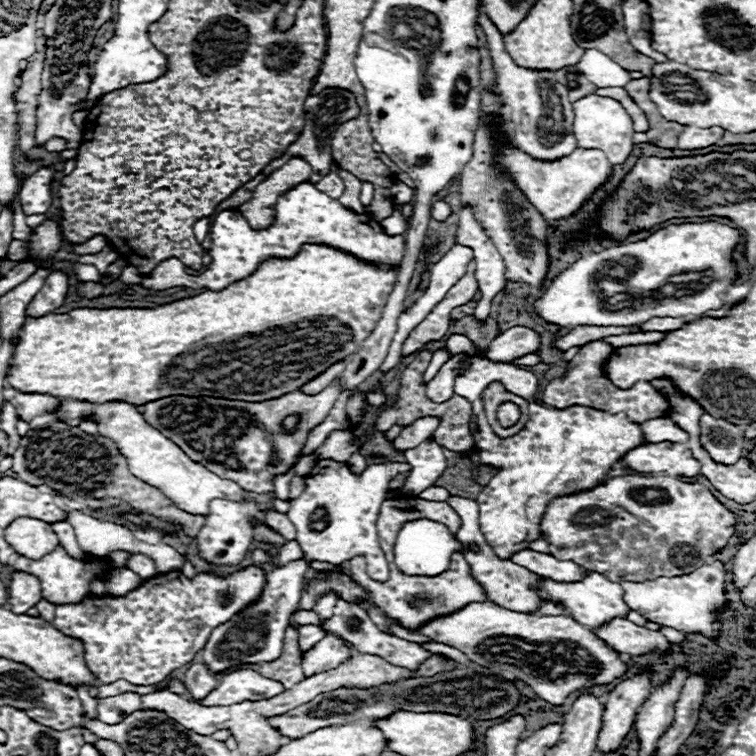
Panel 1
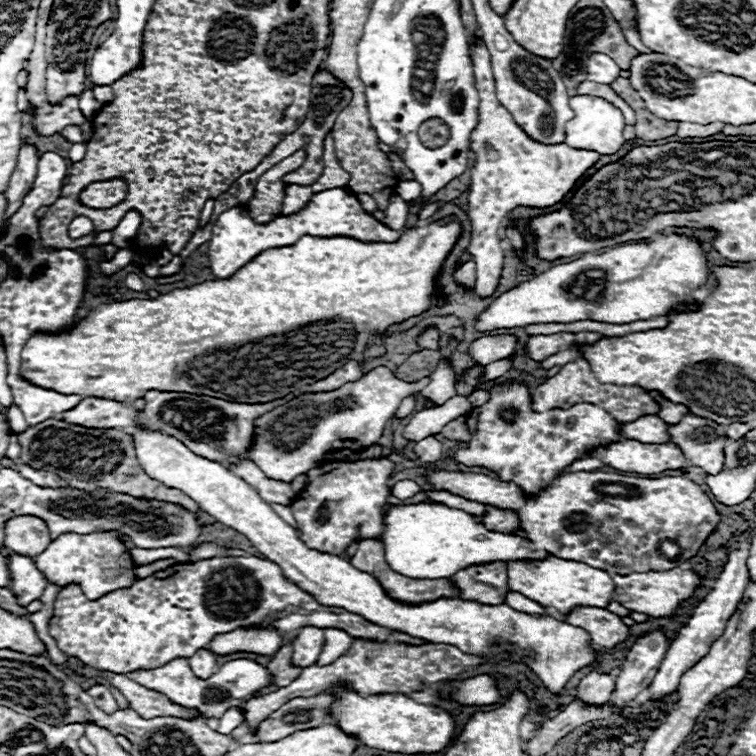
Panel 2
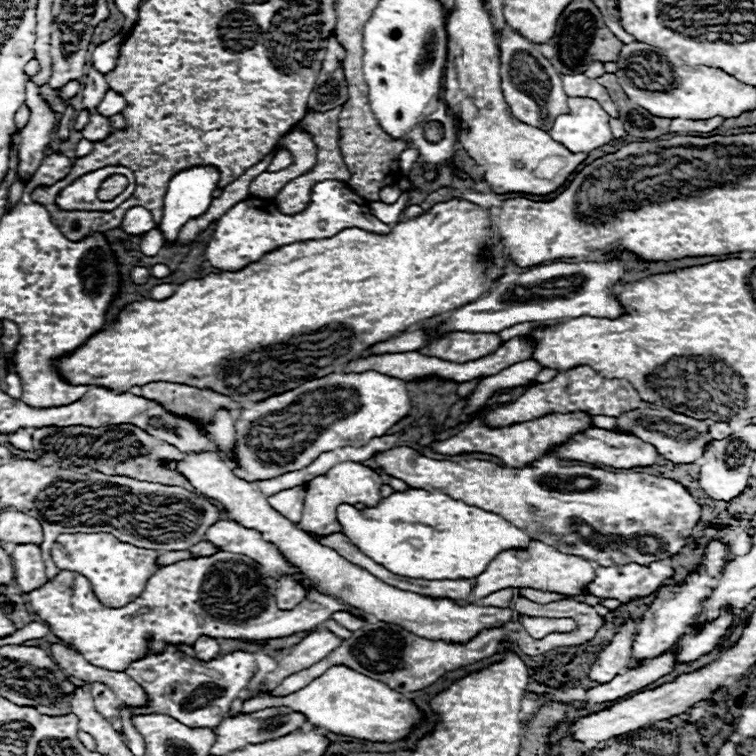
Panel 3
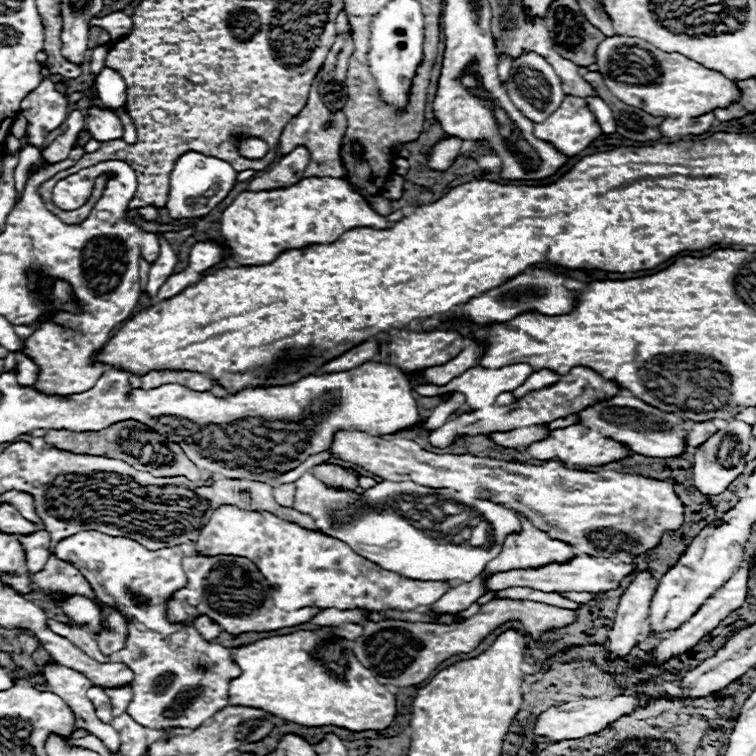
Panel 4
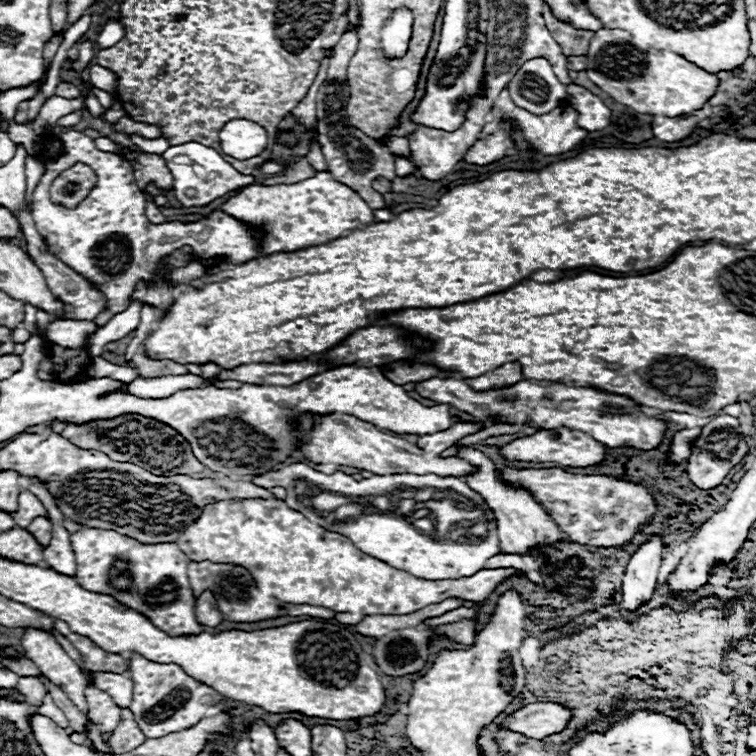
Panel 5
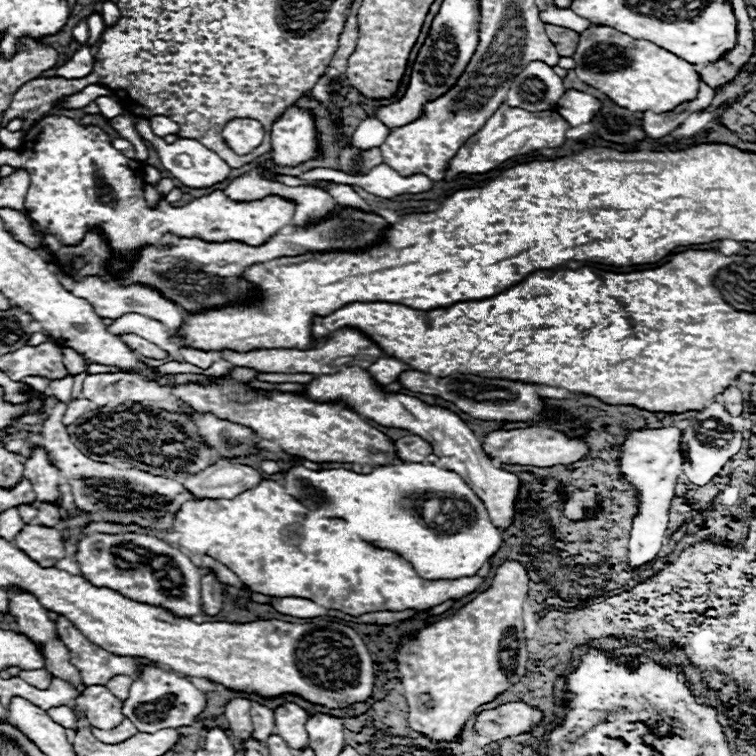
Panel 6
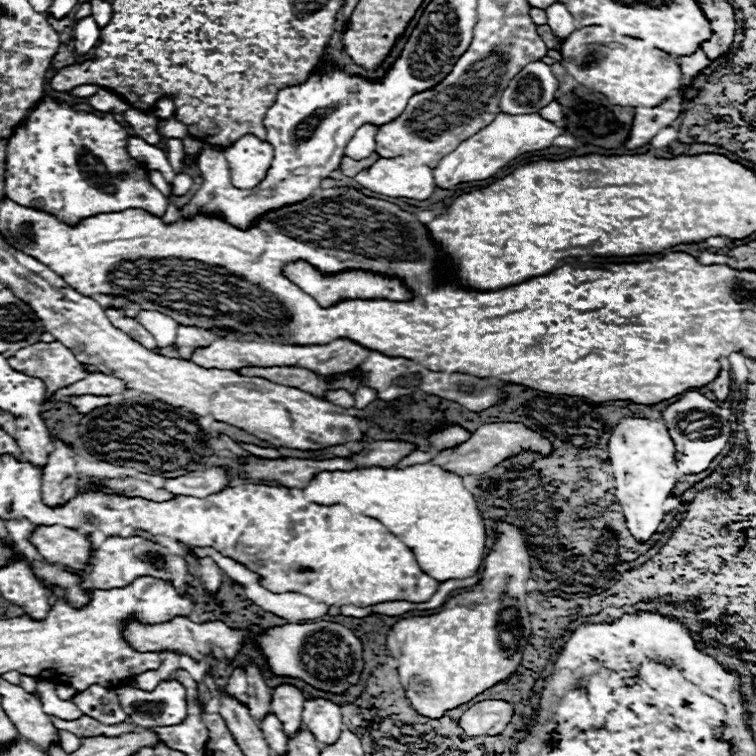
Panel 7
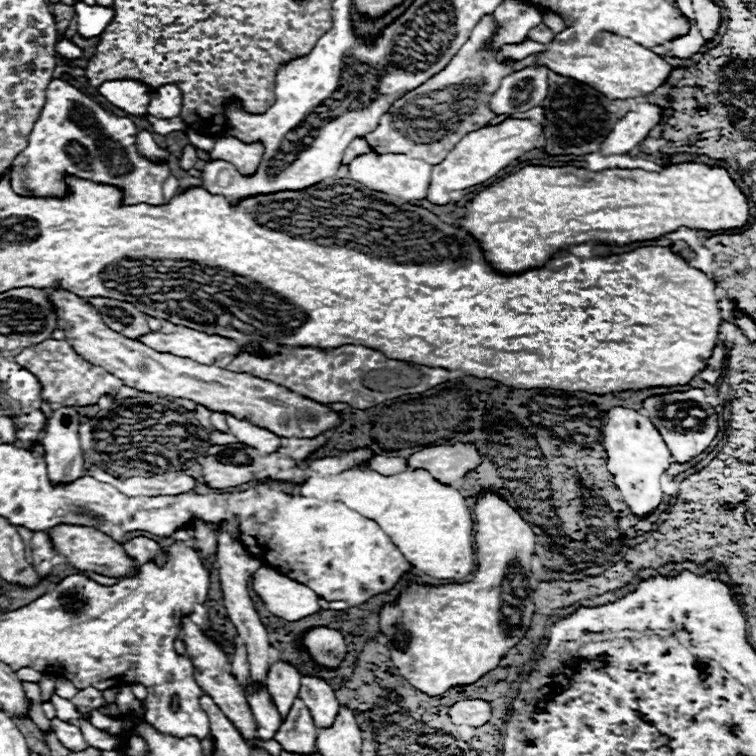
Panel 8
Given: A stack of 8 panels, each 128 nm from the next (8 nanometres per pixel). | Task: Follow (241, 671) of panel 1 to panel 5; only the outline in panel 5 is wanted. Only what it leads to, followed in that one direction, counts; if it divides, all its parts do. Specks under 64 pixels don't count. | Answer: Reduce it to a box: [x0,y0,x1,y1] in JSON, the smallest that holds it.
[70,528,222,738]

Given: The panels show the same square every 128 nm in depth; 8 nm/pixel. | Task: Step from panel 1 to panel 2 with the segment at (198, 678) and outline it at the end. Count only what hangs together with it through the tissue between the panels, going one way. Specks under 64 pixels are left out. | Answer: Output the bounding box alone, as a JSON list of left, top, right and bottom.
[188,648,216,678]

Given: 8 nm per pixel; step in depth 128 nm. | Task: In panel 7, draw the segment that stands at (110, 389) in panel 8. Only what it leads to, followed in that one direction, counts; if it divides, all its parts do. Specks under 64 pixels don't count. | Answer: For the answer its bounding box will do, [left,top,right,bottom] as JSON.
[8,340,86,394]

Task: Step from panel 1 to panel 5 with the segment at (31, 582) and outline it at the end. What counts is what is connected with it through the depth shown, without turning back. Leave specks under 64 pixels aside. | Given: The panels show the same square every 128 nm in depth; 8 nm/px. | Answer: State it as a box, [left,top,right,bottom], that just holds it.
[26,518,52,548]

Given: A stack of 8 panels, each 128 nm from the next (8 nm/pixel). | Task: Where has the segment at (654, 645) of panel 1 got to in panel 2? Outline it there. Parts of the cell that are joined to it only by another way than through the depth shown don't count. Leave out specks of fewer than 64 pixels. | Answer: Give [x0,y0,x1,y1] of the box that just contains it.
[564,608,630,650]

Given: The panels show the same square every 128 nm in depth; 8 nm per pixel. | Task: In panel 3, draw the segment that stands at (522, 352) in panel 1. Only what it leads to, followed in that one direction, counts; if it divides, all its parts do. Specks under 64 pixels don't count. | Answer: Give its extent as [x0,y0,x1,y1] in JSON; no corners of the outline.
[420,332,504,364]

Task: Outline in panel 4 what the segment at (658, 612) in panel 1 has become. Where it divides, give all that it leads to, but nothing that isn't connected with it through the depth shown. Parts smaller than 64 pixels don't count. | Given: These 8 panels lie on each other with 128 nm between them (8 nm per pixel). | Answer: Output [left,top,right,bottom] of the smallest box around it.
[488,554,636,592]

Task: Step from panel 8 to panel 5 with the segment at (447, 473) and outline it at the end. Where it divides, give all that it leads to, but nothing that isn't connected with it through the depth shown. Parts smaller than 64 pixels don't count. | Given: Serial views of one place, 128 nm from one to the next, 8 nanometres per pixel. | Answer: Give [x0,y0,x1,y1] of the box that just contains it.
[500,426,606,468]

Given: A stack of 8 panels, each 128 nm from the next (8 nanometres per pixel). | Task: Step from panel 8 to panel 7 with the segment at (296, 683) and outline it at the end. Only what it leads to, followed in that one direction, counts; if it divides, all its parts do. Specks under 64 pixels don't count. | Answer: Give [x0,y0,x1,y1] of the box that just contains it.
[270,684,304,738]

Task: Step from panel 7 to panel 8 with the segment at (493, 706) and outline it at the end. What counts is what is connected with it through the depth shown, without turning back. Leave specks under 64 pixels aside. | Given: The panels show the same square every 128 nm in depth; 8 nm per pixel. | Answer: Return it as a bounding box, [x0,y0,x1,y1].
[450,700,492,726]

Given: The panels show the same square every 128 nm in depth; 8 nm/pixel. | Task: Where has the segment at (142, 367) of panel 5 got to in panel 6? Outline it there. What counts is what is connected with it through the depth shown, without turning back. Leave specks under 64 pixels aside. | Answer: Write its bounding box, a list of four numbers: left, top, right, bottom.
[122,334,168,360]

